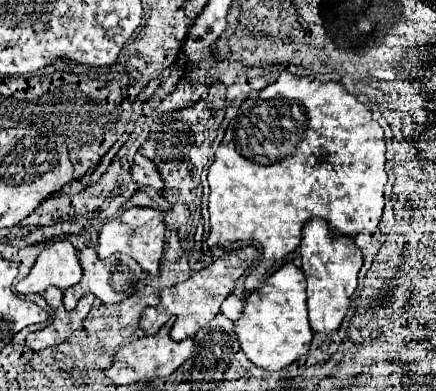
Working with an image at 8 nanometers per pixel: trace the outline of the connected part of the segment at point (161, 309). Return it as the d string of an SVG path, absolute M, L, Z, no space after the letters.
M242 246L240 250L230 252L222 258L218 258L216 262L212 262L210 266L194 272L186 282L164 288L160 292L160 304L154 306L154 308L146 308L142 312L140 328L144 330L144 334L148 334L148 336L156 334L168 322L170 316L176 316L176 322L170 330L170 336L176 342L180 342L184 338L192 338L200 328L204 328L220 312L222 302L232 294L232 290L236 286L236 280L246 272L246 268L250 268L256 254L258 254L258 250L254 246Z

